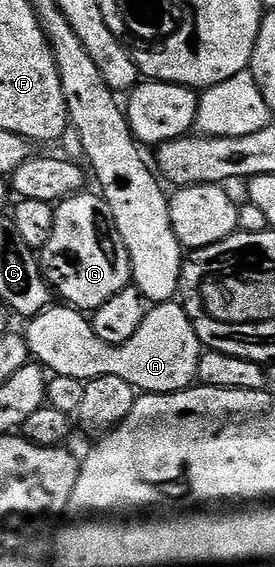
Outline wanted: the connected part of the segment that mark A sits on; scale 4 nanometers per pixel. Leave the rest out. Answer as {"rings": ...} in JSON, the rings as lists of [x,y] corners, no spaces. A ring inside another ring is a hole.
{"rings":[[[177,301],[154,304],[146,312],[143,323],[139,325],[130,341],[117,346],[103,341],[95,333],[92,322],[84,312],[63,303],[51,305],[47,310],[41,311],[26,324],[26,327],[24,336],[30,356],[53,375],[71,377],[84,383],[94,380],[95,377],[120,377],[132,385],[134,390],[156,395],[183,391],[196,382],[203,344],[195,333],[192,321],[187,317],[184,304]]]}

